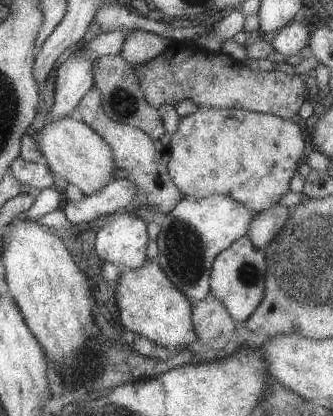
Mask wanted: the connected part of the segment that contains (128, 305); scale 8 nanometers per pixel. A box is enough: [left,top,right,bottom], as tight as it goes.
[112,258,197,353]

